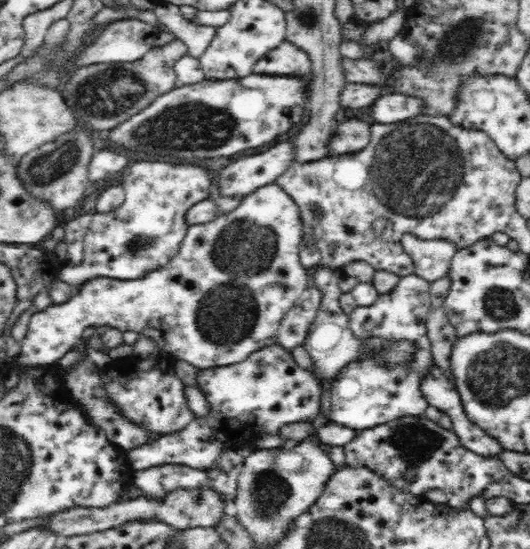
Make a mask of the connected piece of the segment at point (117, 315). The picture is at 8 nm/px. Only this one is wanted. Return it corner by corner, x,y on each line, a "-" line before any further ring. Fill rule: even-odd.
277,182
257,188
252,194
243,196
240,204
236,204
236,208
232,208
232,211
216,212
216,217
213,220
190,225
190,228
185,230
180,245
177,246
177,252
163,265
154,267
148,273
144,273
141,277
134,277
132,280
108,279
106,277
87,280
86,283
80,285
78,292
70,300
64,301
63,304
52,304
46,310
34,314
29,321
28,333
21,341
21,350
17,356
17,363
24,367
54,365
63,358
62,356
70,348
81,342
82,334
86,328
108,326
120,330
122,333
127,331
136,332
142,337
154,341
160,350
174,356
176,360
184,360
184,362
199,370
239,364
244,358
248,358
252,352
256,352
257,349
278,342
277,335
281,320
284,319
288,310
291,310
297,304
302,293
306,290
308,272
306,271
307,268
303,267
299,257
299,248
303,236
303,221
299,205
295,203
291,196
288,196
286,189
282,188

